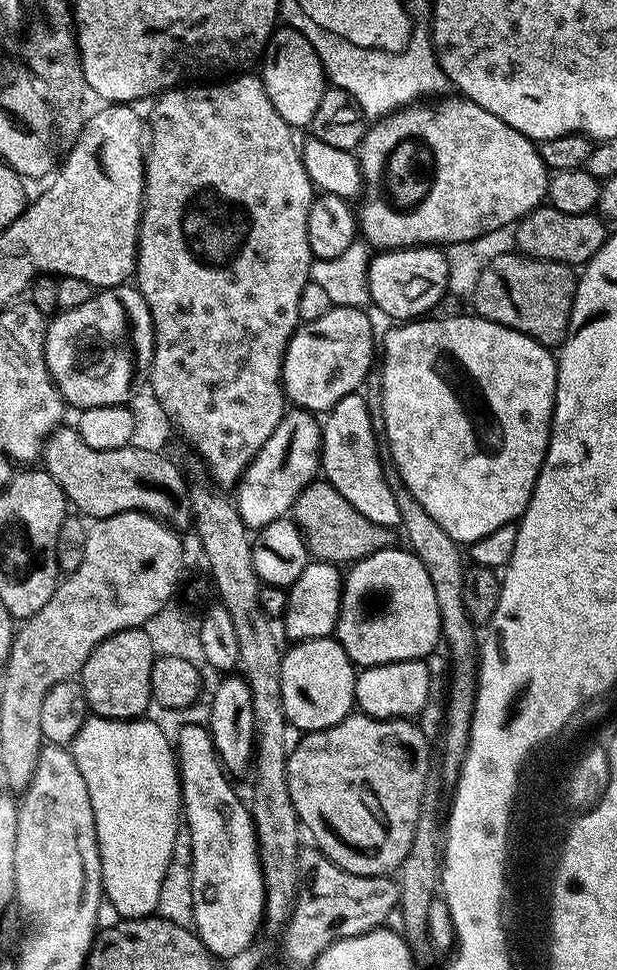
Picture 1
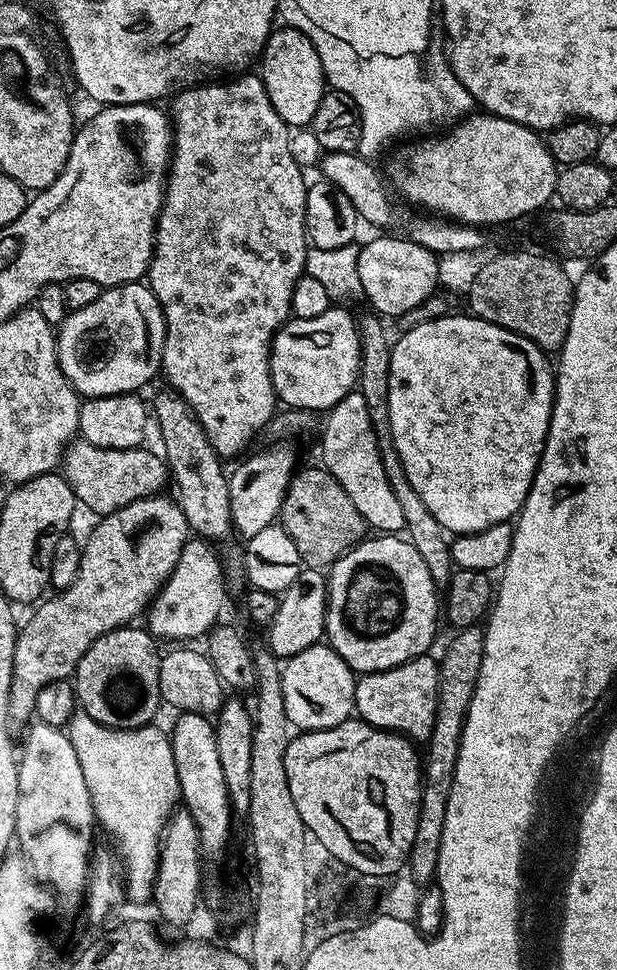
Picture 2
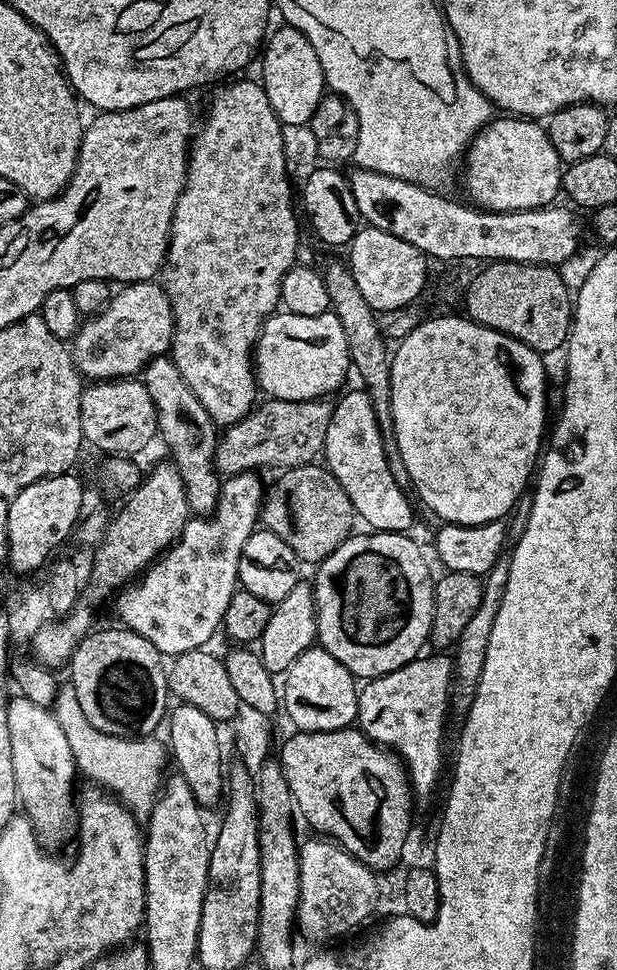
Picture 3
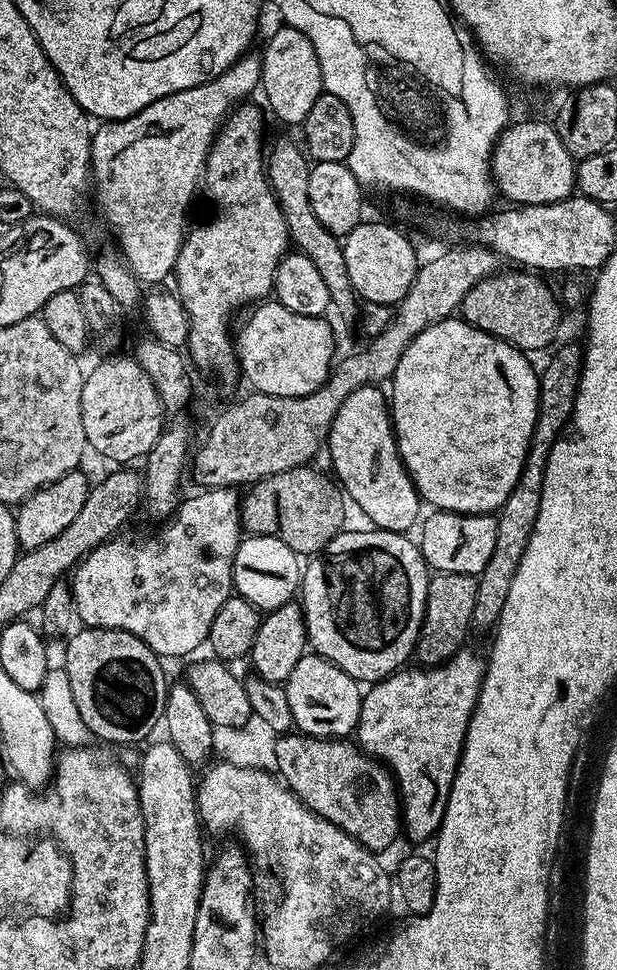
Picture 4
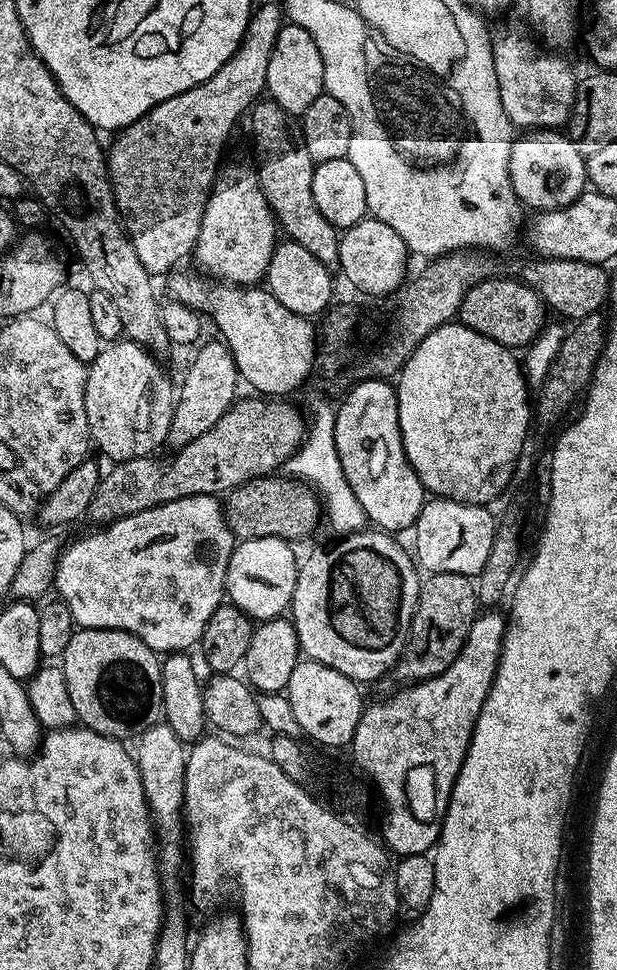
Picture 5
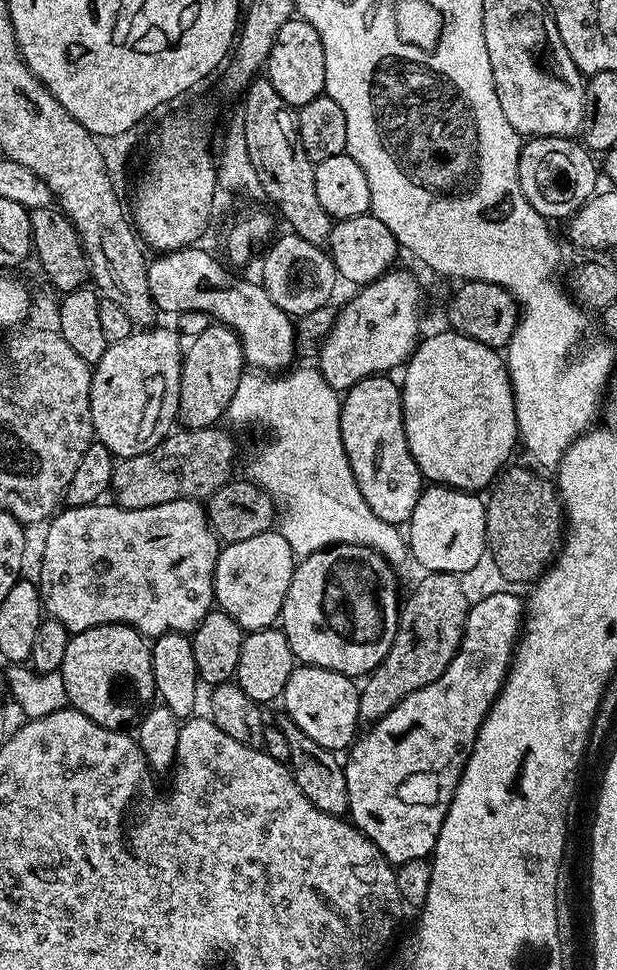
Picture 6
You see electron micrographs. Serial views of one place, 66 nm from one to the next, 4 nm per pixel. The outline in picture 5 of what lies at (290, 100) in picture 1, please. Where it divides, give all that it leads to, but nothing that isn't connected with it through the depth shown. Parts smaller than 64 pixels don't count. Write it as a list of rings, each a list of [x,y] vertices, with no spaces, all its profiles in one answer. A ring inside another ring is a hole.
[[[291,22],[281,27],[278,38],[274,42],[274,51],[270,54],[266,82],[267,95],[293,118],[303,116],[306,106],[310,106],[314,98],[325,95],[322,54],[318,54],[318,46],[314,46],[314,38],[310,38],[305,28]]]

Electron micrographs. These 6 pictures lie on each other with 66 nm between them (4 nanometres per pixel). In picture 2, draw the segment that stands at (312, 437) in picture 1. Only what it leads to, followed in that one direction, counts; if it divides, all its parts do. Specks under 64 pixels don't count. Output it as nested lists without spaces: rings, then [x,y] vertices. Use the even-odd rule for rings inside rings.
[[[272,442],[265,452],[256,452],[249,460],[241,459],[236,469],[231,469],[228,476],[228,489],[230,490],[230,514],[232,527],[237,533],[241,532],[244,538],[258,534],[258,530],[266,530],[277,523],[280,507],[284,501],[286,490],[290,486],[294,473],[297,471],[296,452],[288,442]]]

